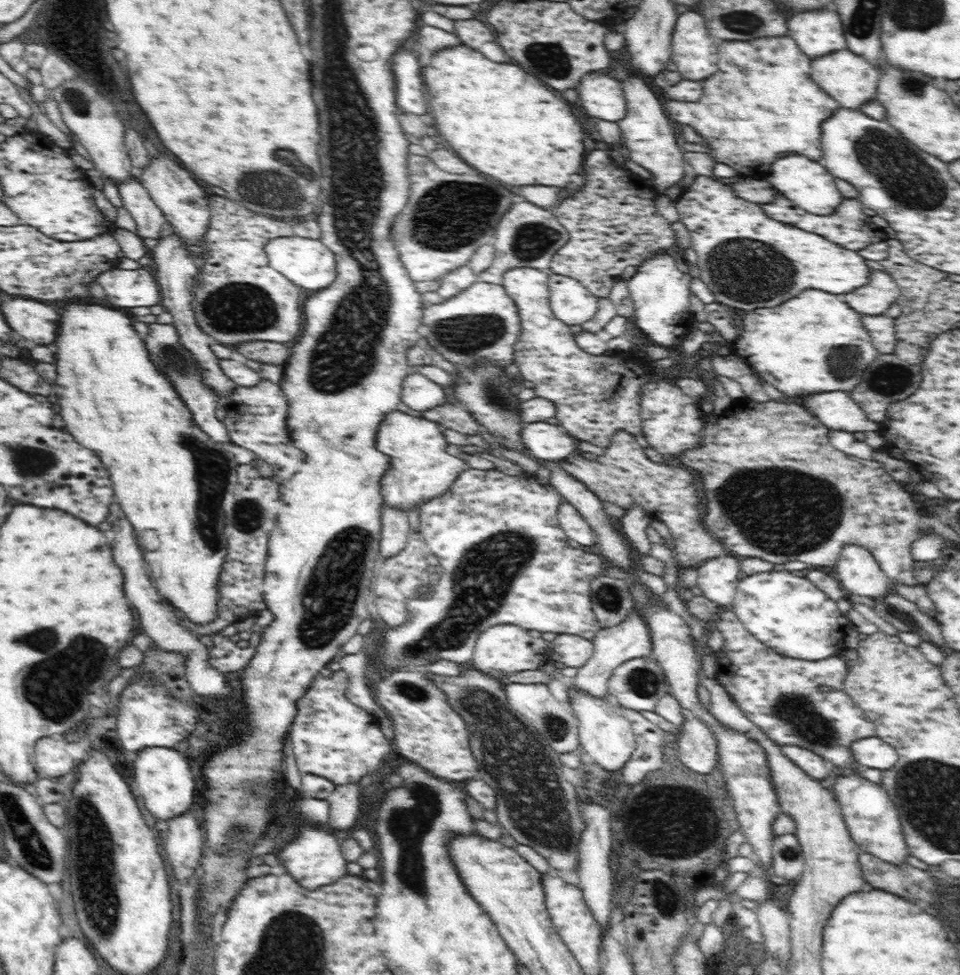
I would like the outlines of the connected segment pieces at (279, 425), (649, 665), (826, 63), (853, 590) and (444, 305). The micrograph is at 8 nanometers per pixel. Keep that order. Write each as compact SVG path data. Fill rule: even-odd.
M262 378L256 386L237 387L230 394L227 408L230 413L225 416L223 424L228 429L231 442L252 450L258 458L274 468L274 474L282 478L294 478L306 456L292 444L286 425L288 401L278 383Z
M653 656L632 658L613 670L607 680L608 693L626 708L654 711L658 701L671 692L664 669Z
M842 49L832 58L816 58L812 60L812 78L818 83L818 86L828 93L835 101L840 102L844 108L861 108L868 101L876 98L877 86L879 81L879 70L874 68L872 63L858 56L850 49Z
M846 545L833 568L840 586L853 598L868 596L881 599L891 589L890 578L882 570L874 555L860 545Z
M481 279L467 290L423 309L420 339L435 348L446 360L460 368L492 362L507 367L514 360L514 344L522 325L518 307L503 286Z

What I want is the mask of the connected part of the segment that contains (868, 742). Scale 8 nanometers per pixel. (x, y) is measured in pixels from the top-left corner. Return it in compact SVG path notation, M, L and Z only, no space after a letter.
M866 737L854 741L851 746L854 761L862 766L878 770L888 770L899 760L893 746L878 737Z

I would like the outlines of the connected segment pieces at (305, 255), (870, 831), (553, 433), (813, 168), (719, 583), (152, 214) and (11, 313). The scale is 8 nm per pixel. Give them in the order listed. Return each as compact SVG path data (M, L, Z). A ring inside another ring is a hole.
M273 237L265 244L268 264L283 276L286 276L295 286L308 290L308 294L324 290L336 279L335 254L321 241L298 237Z
M840 776L840 778L836 778L832 790L840 805L842 817L850 831L852 841L858 845L861 852L870 853L882 861L886 860L894 865L906 860L909 848L904 840L899 812L882 786L872 784L872 782L864 780L862 776Z
M553 421L526 423L520 432L528 452L542 461L565 462L577 449L577 441Z
M790 154L786 158L778 158L774 166L770 168L770 174L766 176L776 190L780 190L786 198L790 198L796 206L804 208L806 212L812 214L833 214L840 202L842 195L835 184L835 177L828 171L824 170L818 162L810 162L810 158L800 156L800 154Z
M727 552L726 555L709 558L696 567L697 585L702 594L708 600L716 602L720 610L733 604L740 580L740 562L736 558Z
M132 177L117 186L123 207L137 224L136 234L142 238L161 238L160 230L165 222L163 213L152 200L148 190L141 182Z
M3 296L1 311L18 336L40 345L55 344L60 314L46 304L28 297Z

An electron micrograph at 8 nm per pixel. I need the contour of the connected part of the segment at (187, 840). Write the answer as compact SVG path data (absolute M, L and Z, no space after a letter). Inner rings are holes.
M188 811L167 823L167 835L159 838L161 851L166 853L166 865L174 870L178 882L187 881L198 872L205 832L194 814Z

